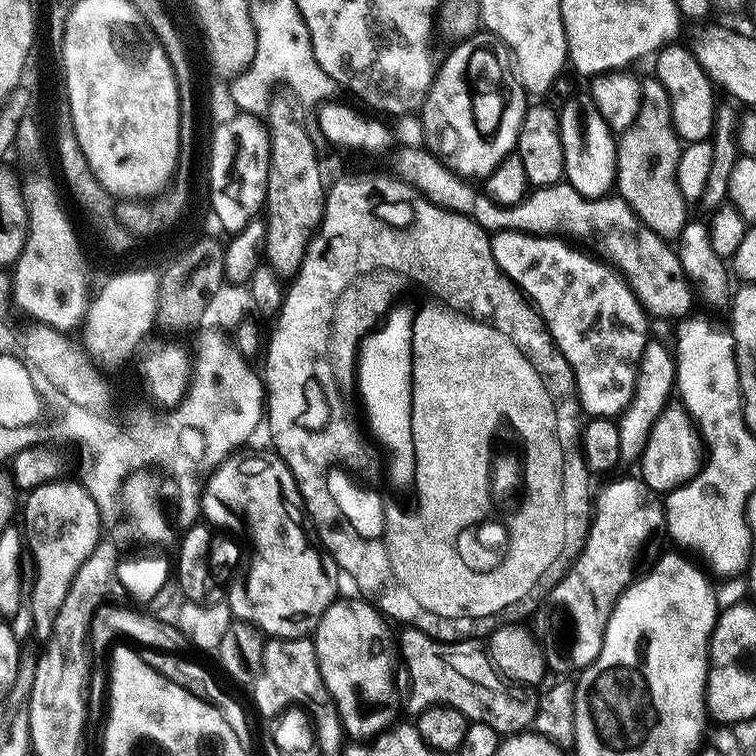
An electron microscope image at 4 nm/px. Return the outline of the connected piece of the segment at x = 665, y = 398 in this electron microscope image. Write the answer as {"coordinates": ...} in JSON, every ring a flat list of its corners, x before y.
{"coordinates":[[656,338,649,339,636,370,636,390,632,395,632,401,628,404,626,411,620,413,618,417,620,426,618,439,622,445,621,461,639,461,646,448,646,442,650,438,650,430,656,419,662,414,662,410,668,407,673,399,675,387,676,357,673,349,669,345,667,348,662,341,656,340]]}

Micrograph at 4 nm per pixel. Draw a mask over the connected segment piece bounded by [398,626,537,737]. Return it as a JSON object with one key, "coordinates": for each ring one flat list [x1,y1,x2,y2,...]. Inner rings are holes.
{"coordinates":[[411,626,399,629,398,656,402,668,408,671,406,708,419,714,431,704,448,704,468,717,474,724,490,726,501,737,514,736,533,727,536,719,537,697,520,686,509,686,504,677,492,667,487,655,475,656,475,643,457,642,446,644,432,640,422,630]]}

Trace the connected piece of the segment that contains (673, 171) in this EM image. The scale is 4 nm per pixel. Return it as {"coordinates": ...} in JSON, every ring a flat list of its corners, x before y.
{"coordinates":[[655,78,646,79,640,85,640,105,638,106,638,118,626,131,619,133,618,147,616,150,616,182,615,191,654,230,654,234,665,238,675,238,684,229,690,219,689,201,682,198,682,190,678,190,678,160,682,141,676,132,670,110,670,98,662,86,662,82]]}

